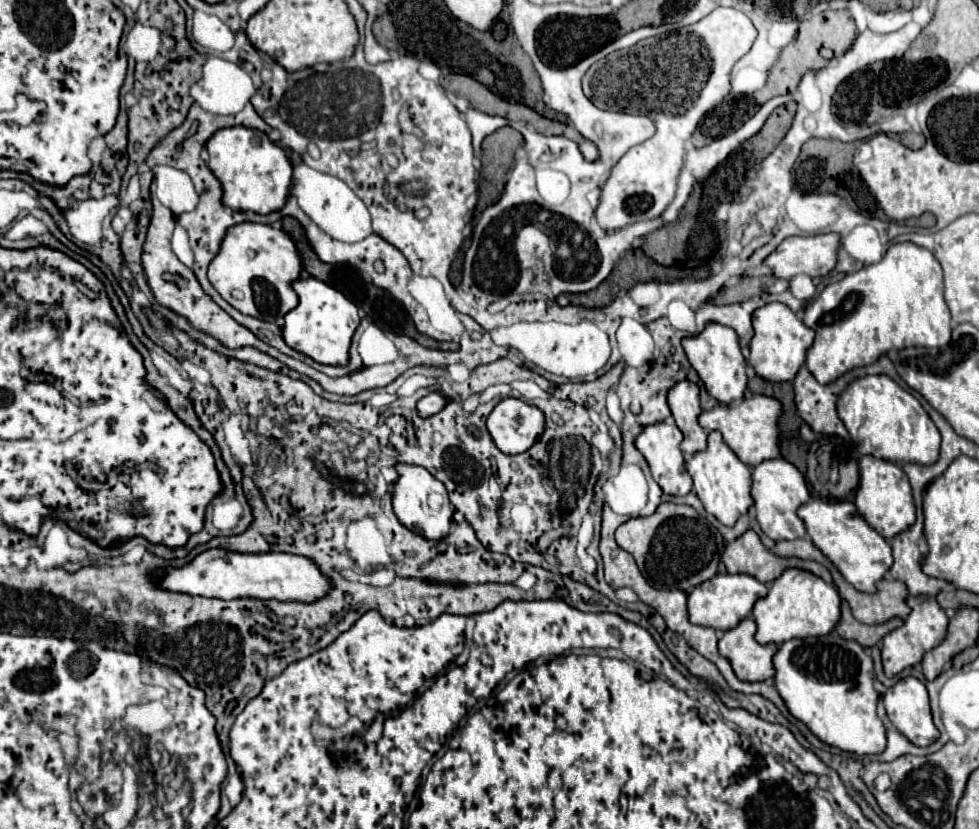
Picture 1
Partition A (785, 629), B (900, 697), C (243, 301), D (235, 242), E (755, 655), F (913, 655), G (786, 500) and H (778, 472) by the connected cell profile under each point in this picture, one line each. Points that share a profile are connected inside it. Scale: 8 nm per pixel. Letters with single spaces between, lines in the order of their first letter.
A
B
C D
E
F
G H

